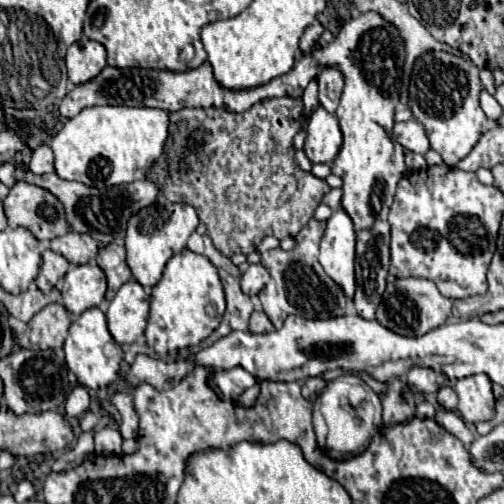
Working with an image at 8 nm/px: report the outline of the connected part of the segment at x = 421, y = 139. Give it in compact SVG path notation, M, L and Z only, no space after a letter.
M407 120L407 122L397 122L393 128L395 140L417 154L425 154L429 150L429 138L425 134L425 128L417 120Z

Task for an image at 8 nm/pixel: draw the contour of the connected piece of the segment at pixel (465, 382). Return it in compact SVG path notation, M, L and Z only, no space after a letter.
M475 374L473 378L461 378L453 386L459 396L459 412L465 422L489 420L495 410L495 396L487 374Z

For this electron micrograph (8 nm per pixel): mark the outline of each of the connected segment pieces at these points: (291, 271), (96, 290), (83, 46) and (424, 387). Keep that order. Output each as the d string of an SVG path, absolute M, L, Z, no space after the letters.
M315 218L297 234L297 248L285 252L281 248L269 250L263 254L263 264L271 272L271 282L259 292L259 300L263 304L265 314L273 322L275 328L281 328L289 314L309 318L309 320L325 320L345 316L349 312L349 300L341 286L337 286L321 268L317 254L319 242L325 230L325 222L317 222Z
M97 264L71 266L63 280L63 302L71 314L83 314L85 310L99 306L105 298L107 280Z
M81 38L73 42L67 50L67 72L73 84L81 84L95 78L105 68L105 64L107 64L105 46L95 40Z
M413 366L407 372L407 382L413 384L417 390L427 394L427 392L437 392L441 386L445 386L447 378L445 378L445 374L437 374L435 370Z

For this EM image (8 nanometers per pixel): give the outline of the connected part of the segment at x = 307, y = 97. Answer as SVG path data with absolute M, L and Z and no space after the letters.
M317 78L309 82L309 86L305 88L301 100L303 100L303 106L305 106L305 114L311 114L313 112L313 106L319 106L319 98L317 98Z

